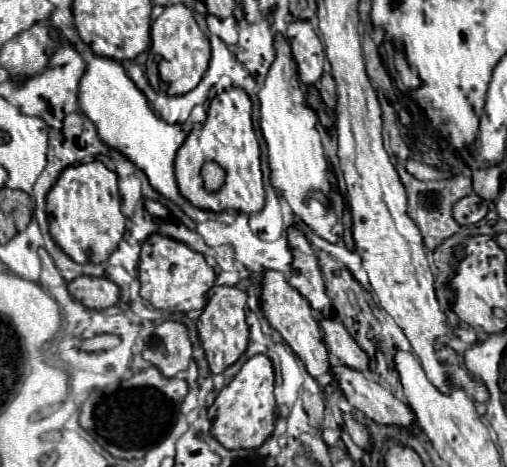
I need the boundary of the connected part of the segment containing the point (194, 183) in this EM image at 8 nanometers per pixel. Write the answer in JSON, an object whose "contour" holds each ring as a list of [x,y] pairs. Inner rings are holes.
{"contour":[[[242,88],[218,94],[208,106],[208,118],[188,134],[188,140],[176,154],[176,182],[180,194],[202,210],[222,212],[228,208],[254,214],[264,206],[264,188],[260,172],[260,148],[252,128],[252,102]],[[214,160],[226,170],[226,184],[218,192],[206,192],[200,180],[202,162]]]}

